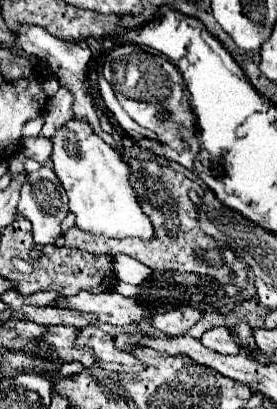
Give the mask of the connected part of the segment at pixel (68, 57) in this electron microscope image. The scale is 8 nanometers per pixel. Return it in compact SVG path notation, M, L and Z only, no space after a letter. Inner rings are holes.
M22 28L22 32L18 32L18 46L26 52L26 54L32 54L40 60L44 60L50 68L50 72L58 78L60 86L62 88L68 88L74 96L74 116L78 118L86 118L90 120L94 132L98 136L102 136L110 146L116 148L116 142L112 140L110 134L102 132L100 124L98 124L98 116L94 112L94 106L92 106L92 94L90 94L90 88L88 88L88 80L86 80L86 72L88 72L88 62L90 62L90 48L88 46L82 46L82 44L74 44L74 42L66 42L66 40L60 40L56 36L50 36L44 28Z

